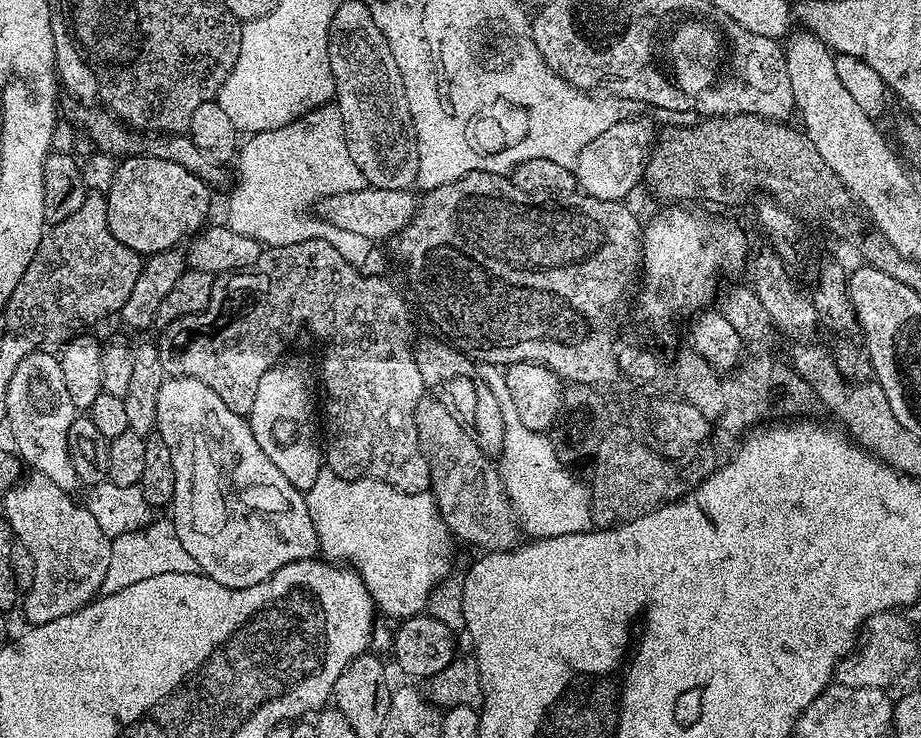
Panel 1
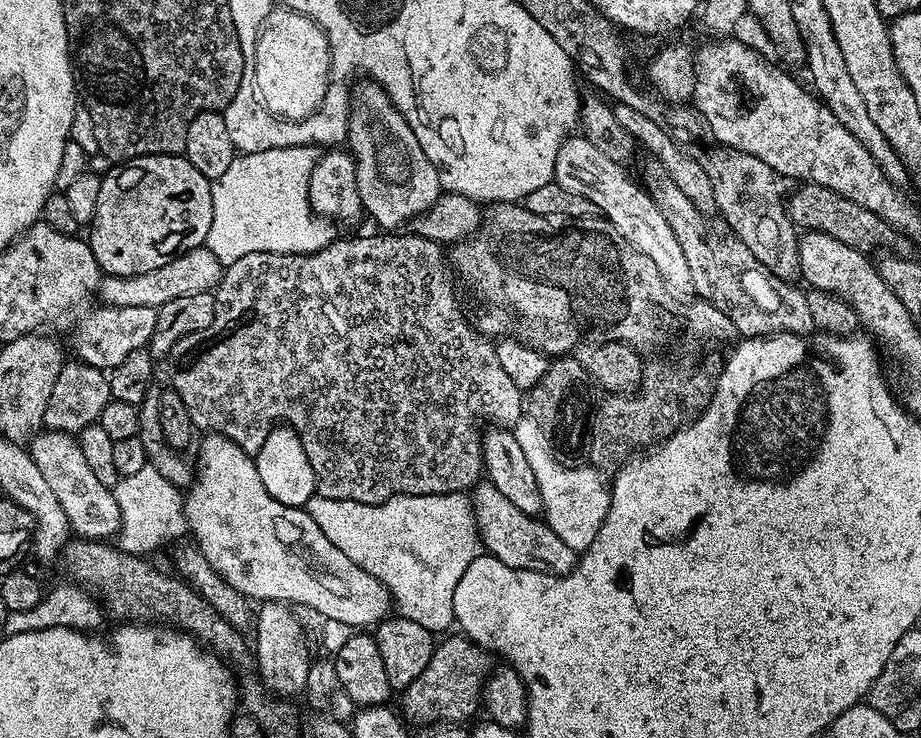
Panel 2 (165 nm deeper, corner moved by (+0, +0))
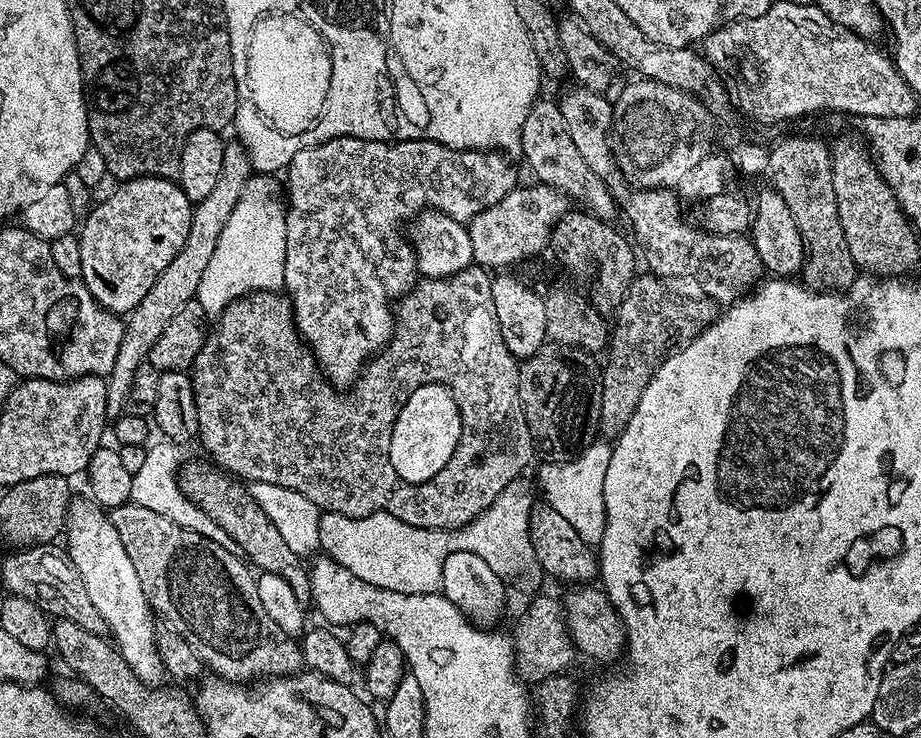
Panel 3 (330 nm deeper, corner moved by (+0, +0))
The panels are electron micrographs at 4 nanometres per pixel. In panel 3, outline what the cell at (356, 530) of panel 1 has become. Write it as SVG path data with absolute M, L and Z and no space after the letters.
M521 478L510 482L498 498L480 514L474 518L465 528L455 530L441 530L438 528L420 528L402 522L398 517L389 512L375 512L362 518L350 518L346 514L321 511L318 524L319 547L323 555L346 566L350 574L362 578L362 582L373 584L386 590L405 592L406 594L435 593L443 585L443 566L451 552L473 552L483 558L486 563L495 567L496 573L505 578L511 578L515 572L524 572L534 564L534 546L530 542L530 518L533 508L537 507L538 496L534 491L534 484L528 478Z

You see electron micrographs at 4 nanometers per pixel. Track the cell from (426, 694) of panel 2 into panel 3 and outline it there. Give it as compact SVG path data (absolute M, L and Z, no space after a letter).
M536 596L528 604L528 609L520 616L514 631L516 646L516 670L520 679L529 685L538 686L546 678L569 671L568 667L578 657L578 649L568 632L568 621L563 603L552 596Z

